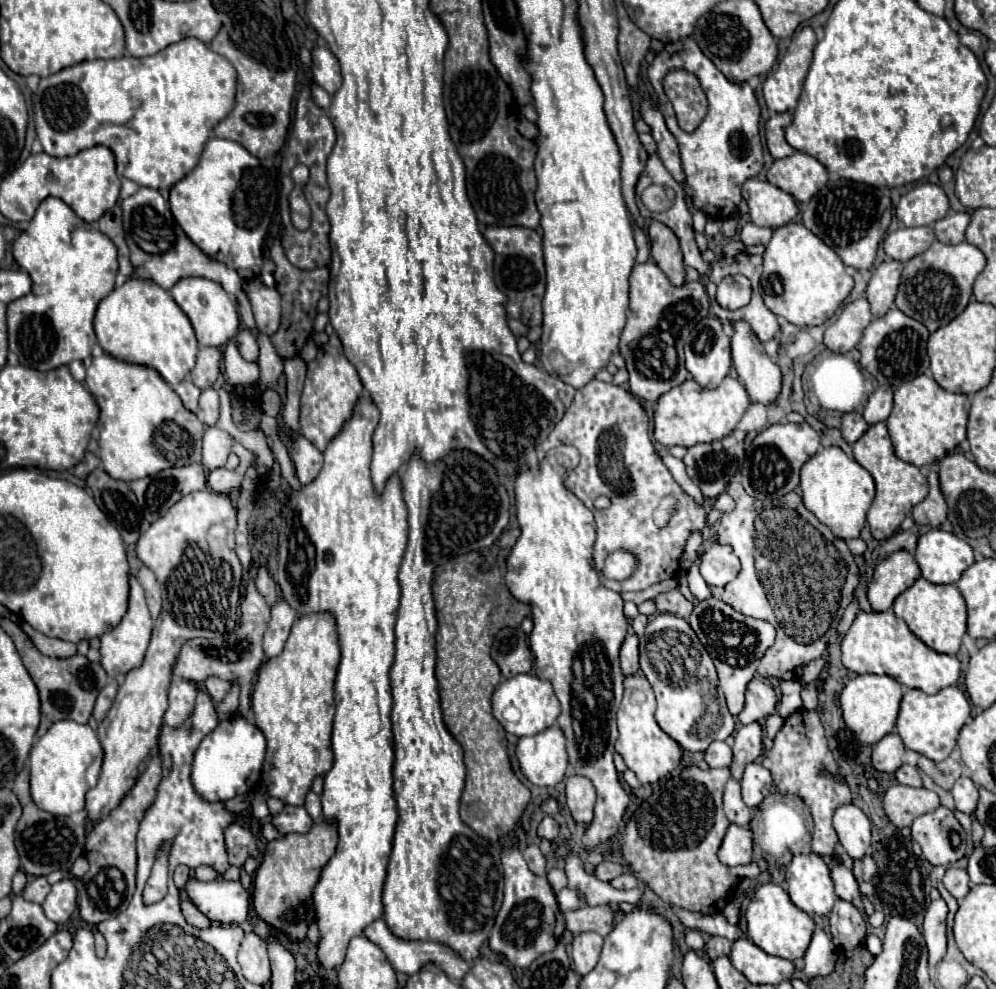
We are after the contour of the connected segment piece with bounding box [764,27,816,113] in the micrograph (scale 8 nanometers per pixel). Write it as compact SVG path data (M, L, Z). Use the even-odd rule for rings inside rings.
M802 27L794 33L790 49L778 63L776 73L764 81L764 99L770 111L792 111L798 103L804 77L812 63L812 51L816 47L816 35L812 27Z

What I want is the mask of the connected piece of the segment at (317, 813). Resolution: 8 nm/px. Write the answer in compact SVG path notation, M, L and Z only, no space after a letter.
M310 791L310 793L306 795L304 809L308 811L308 815L310 815L314 821L318 821L318 819L322 817L322 805L320 805L320 797L318 797L314 791Z

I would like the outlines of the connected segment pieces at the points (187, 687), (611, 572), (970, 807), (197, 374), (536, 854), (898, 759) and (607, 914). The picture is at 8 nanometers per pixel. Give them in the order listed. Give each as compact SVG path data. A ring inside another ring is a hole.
M172 681L168 689L168 709L164 713L164 723L170 727L182 725L182 719L194 709L196 685L192 681Z
M616 551L606 559L604 575L612 580L624 580L634 571L634 555L626 555L626 551Z
M962 775L954 787L952 787L952 795L954 795L954 803L956 803L956 809L966 813L966 815L972 815L976 811L976 803L978 803L978 789L976 785L972 783L970 777Z
M202 347L198 351L196 367L190 373L192 383L200 389L212 387L220 375L220 363L222 363L222 353L218 347Z
M528 845L522 855L524 855L524 859L526 859L526 863L528 863L528 867L530 867L532 873L546 875L546 859L542 857L538 845Z
M888 733L872 747L872 765L878 771L894 773L902 765L904 743L898 733Z
M584 905L578 911L564 913L564 921L566 921L566 929L574 935L584 931L608 935L614 927L614 913L608 905L598 905L598 907Z

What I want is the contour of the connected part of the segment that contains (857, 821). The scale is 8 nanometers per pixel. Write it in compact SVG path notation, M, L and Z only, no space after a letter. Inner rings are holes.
M846 805L834 813L834 829L846 853L852 859L862 859L870 849L870 819L856 807Z

